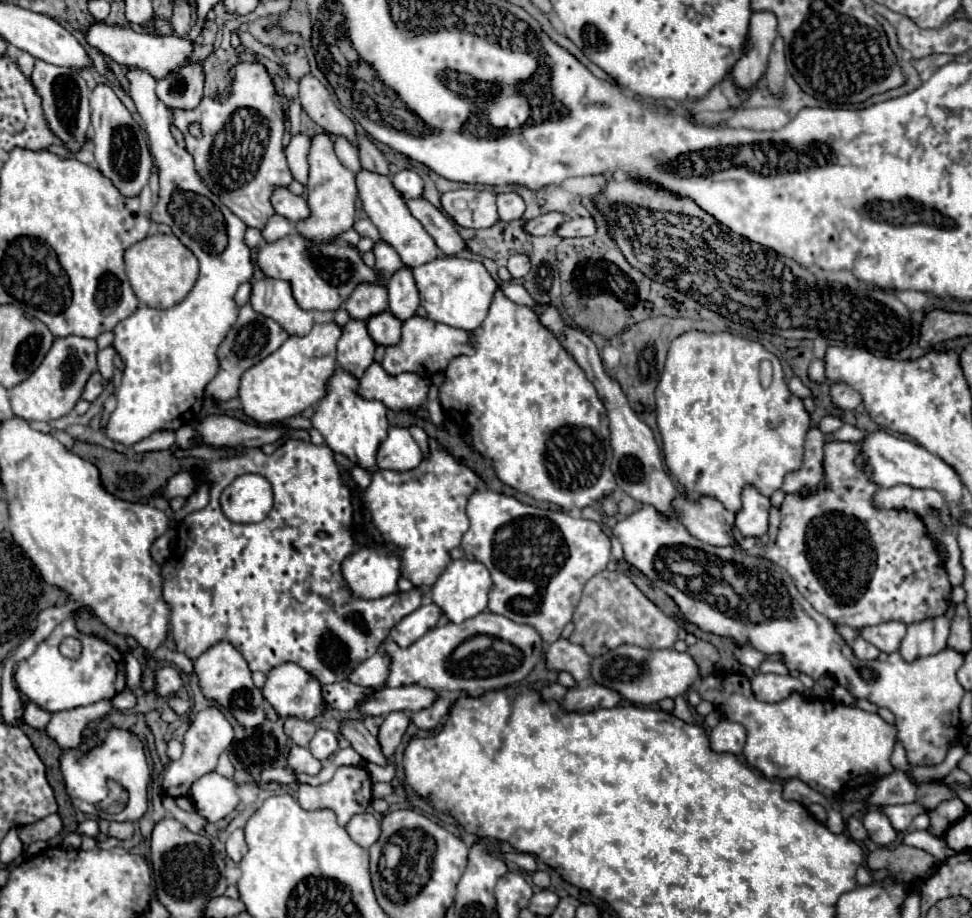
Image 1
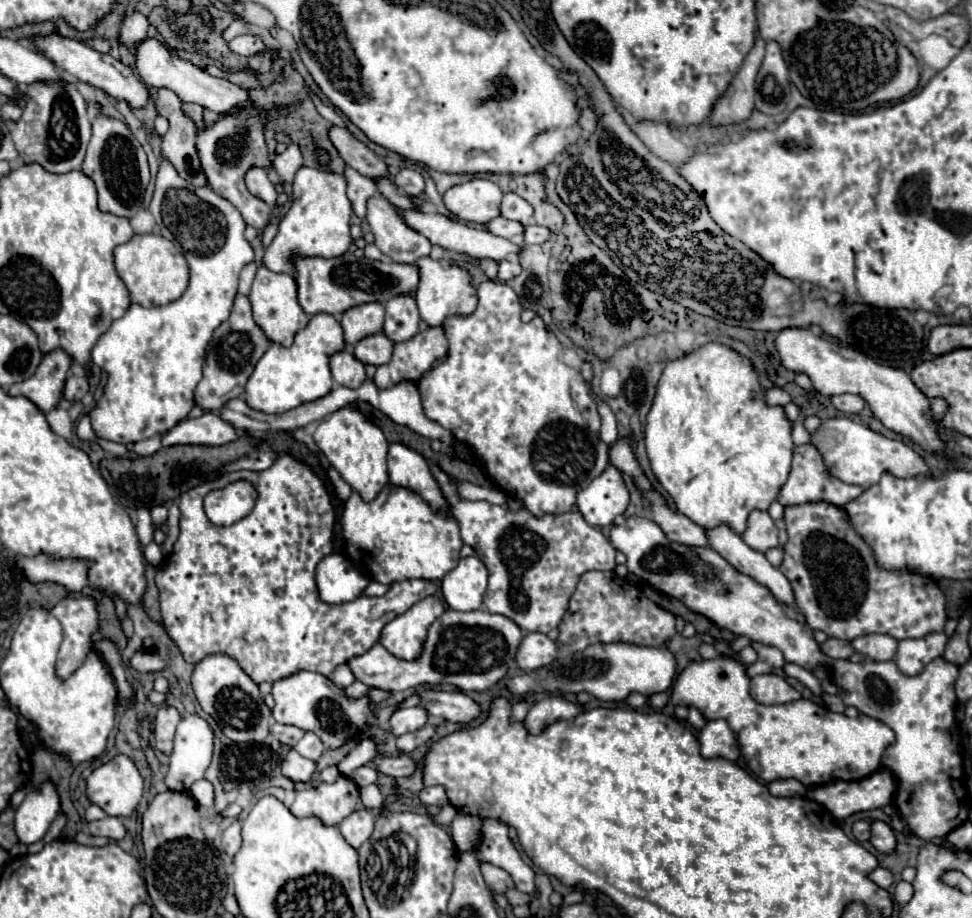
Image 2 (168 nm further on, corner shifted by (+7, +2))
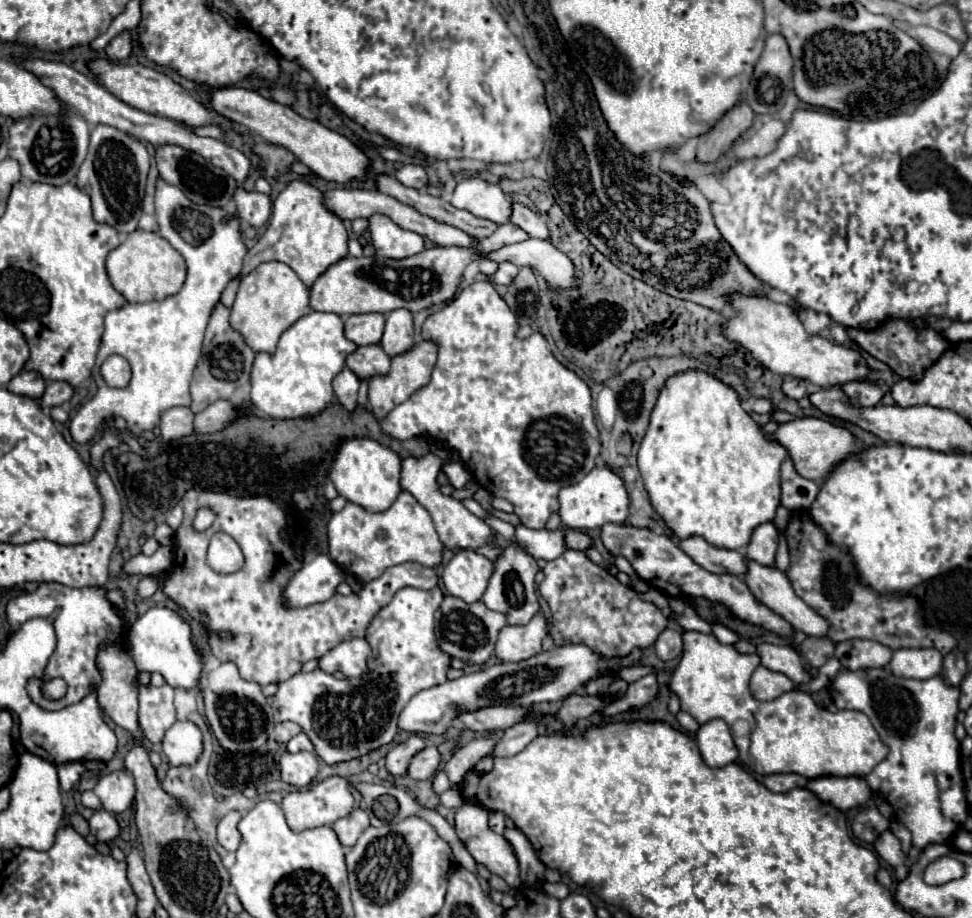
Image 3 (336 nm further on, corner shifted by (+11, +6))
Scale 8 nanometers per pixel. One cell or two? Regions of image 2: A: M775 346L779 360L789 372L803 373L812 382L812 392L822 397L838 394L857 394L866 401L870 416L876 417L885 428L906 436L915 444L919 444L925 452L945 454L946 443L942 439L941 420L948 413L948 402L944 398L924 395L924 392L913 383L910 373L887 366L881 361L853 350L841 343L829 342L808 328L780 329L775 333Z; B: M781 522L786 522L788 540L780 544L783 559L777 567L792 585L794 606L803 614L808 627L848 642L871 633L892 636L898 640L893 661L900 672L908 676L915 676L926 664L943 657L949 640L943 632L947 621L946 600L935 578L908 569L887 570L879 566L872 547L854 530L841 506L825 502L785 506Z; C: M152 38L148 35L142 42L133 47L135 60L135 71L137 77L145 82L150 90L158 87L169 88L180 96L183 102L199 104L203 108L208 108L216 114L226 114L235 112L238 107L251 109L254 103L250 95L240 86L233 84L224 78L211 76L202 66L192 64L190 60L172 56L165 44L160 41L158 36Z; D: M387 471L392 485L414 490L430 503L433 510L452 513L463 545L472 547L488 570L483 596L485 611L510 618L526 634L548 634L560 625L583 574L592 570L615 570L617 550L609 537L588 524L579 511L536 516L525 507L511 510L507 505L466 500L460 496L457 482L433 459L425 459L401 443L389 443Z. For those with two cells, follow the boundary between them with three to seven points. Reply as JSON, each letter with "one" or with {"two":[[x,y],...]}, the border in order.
{"A":"one","B":{"two":[[942,631],[932,631],[918,638],[905,638],[898,641]]},"C":"one","D":{"two":[[426,459],[427,467],[438,485],[448,509]]}}

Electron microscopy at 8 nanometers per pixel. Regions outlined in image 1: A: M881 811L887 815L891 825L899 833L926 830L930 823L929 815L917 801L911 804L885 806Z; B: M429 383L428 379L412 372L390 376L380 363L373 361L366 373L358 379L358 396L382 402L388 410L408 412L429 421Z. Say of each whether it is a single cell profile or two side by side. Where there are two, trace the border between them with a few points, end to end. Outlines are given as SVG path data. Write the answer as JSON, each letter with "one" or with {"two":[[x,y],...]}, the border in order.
{"A":{"two":[[924,811],[917,814],[910,821],[907,831]]},"B":"one"}

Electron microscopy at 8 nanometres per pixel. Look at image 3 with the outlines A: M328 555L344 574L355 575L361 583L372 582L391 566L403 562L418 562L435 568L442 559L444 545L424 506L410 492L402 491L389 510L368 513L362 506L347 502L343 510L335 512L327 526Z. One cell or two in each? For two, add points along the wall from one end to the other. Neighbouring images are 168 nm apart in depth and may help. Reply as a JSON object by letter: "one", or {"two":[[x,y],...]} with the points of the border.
{"A":"one"}

